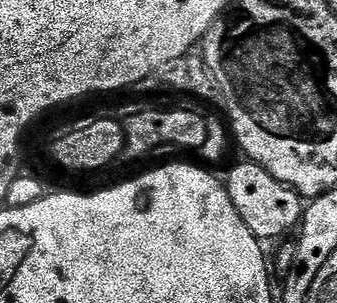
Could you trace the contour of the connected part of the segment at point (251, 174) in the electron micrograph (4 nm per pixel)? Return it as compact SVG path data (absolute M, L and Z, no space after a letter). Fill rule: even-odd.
M252 162L244 163L235 165L226 176L223 176L225 189L231 198L231 206L239 210L239 218L243 218L247 230L251 230L251 234L255 234L257 240L280 241L285 238L280 236L287 235L289 231L292 233L300 225L303 198L294 188L279 182L279 178L263 170L263 166Z

